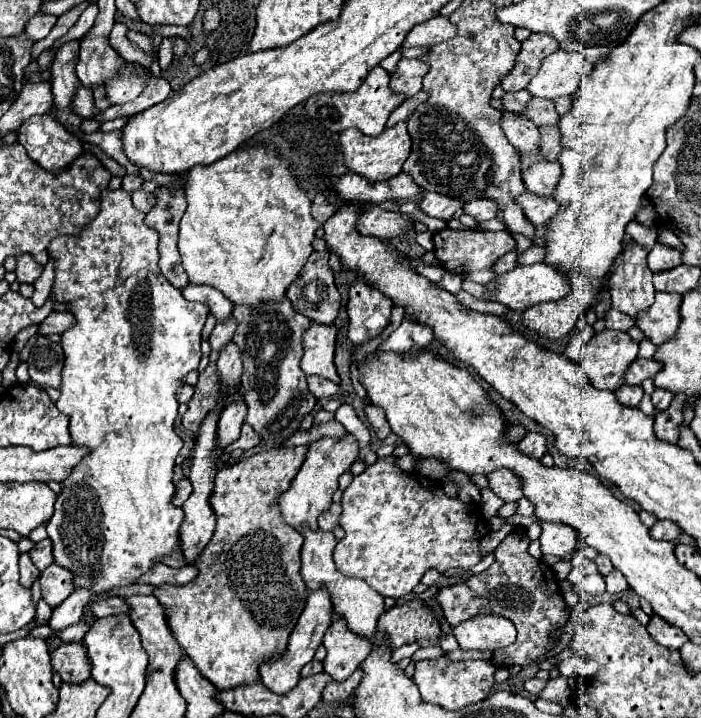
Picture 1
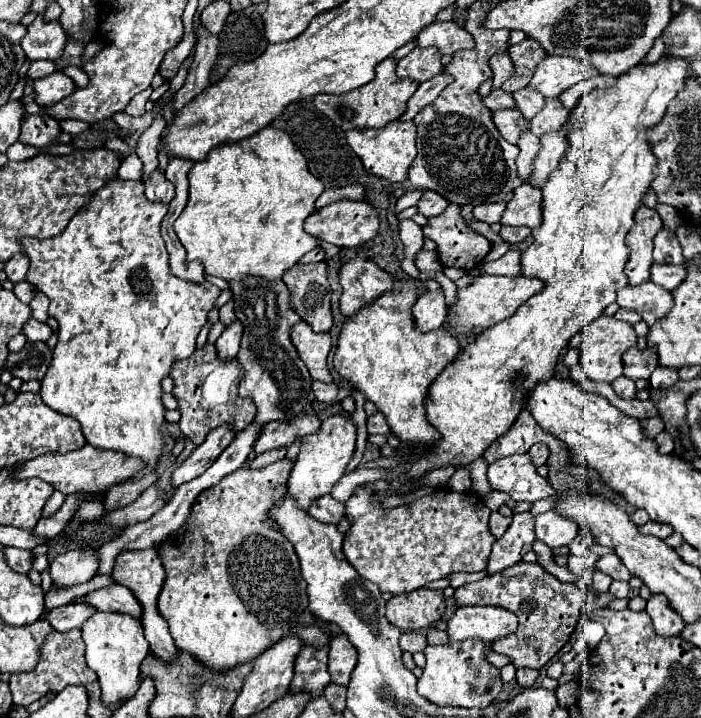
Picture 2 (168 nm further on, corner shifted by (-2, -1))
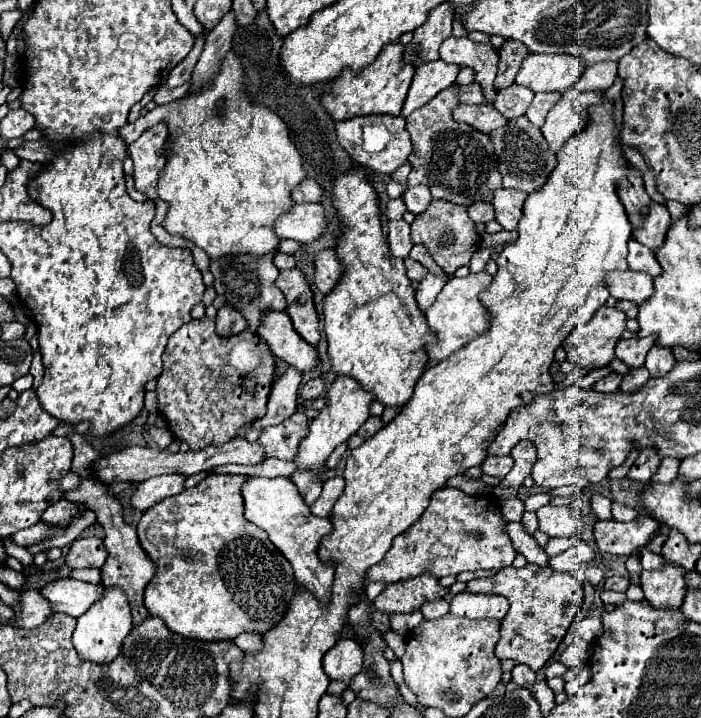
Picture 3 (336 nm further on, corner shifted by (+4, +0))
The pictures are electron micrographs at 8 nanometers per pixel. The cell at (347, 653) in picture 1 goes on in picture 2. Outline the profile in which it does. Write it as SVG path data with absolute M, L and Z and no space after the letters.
M341 633L333 637L329 643L329 663L327 663L327 671L331 673L333 683L347 685L355 665L357 665L357 649L349 643L347 635Z

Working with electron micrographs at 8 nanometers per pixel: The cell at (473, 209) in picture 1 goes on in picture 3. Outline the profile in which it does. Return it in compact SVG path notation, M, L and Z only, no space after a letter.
M475 202L469 206L469 216L473 222L489 222L495 218L495 210L491 202Z

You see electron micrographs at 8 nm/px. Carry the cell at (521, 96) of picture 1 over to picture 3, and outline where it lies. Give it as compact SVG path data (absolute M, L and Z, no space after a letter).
M479 84L461 86L459 102L463 102L463 104L485 104L485 94L483 94L483 90L481 90Z

